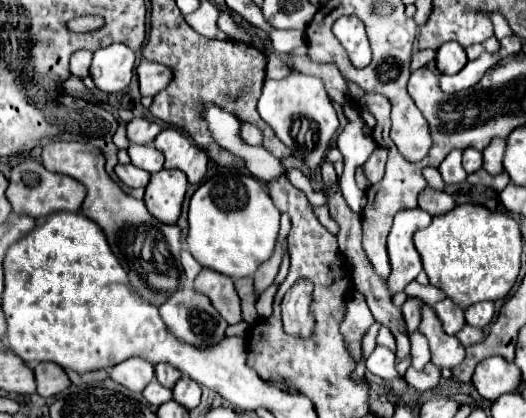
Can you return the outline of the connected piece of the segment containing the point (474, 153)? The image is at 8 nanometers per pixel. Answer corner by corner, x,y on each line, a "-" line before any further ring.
463,150
463,168
467,174
477,172
481,168
481,152
479,150

